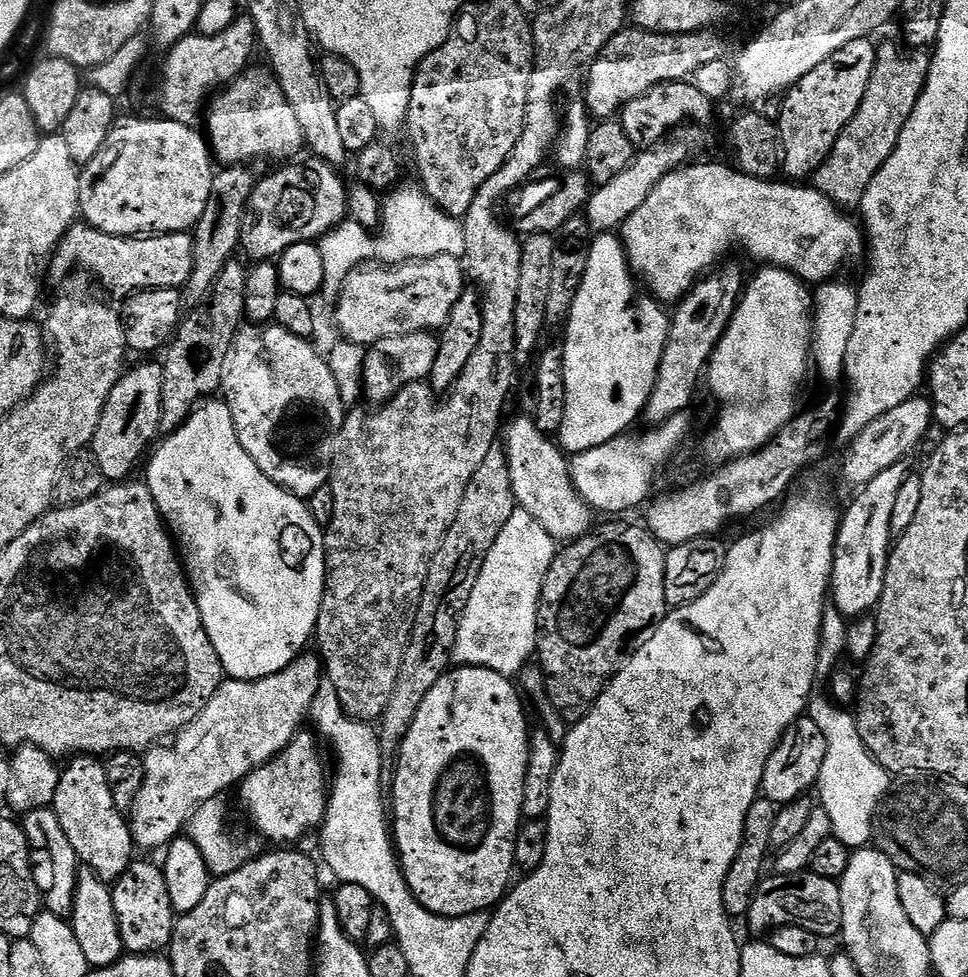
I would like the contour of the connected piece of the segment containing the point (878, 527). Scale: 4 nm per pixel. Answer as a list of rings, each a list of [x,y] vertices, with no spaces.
[[[901,462],[882,470],[878,478],[855,493],[852,505],[843,509],[840,518],[840,529],[834,546],[832,563],[832,583],[830,585],[830,604],[837,608],[845,618],[855,618],[875,613],[886,586],[886,566],[888,553],[894,543],[892,515],[898,490],[910,474],[907,463]]]

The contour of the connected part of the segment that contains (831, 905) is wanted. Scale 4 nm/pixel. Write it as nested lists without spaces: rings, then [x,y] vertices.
[[[810,870],[789,876],[769,875],[760,881],[756,897],[753,898],[746,917],[746,923],[750,931],[765,932],[765,934],[771,934],[788,924],[798,923],[803,928],[816,933],[817,937],[839,937],[842,926],[840,885],[837,881],[822,878]]]

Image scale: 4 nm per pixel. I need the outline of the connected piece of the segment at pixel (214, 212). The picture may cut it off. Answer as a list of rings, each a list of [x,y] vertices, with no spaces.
[[[224,166],[212,177],[210,202],[206,202],[206,210],[194,229],[196,268],[182,289],[182,295],[189,305],[195,306],[212,295],[216,287],[216,279],[220,277],[222,270],[237,255],[241,247],[244,215],[248,213],[248,203],[252,191],[256,189],[257,177],[252,176],[252,171],[253,169],[248,166]]]

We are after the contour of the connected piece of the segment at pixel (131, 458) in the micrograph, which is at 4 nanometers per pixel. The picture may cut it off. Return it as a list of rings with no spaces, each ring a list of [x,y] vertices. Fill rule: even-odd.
[[[163,363],[140,364],[137,368],[129,367],[114,386],[114,390],[110,390],[110,398],[106,398],[106,406],[98,422],[98,430],[90,445],[91,455],[102,470],[105,481],[124,482],[131,477],[128,475],[135,470],[136,463],[140,459],[141,461],[145,459],[149,451],[148,443],[155,436],[161,435],[160,419],[163,409]]]

